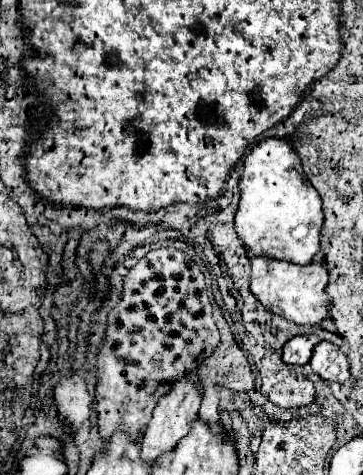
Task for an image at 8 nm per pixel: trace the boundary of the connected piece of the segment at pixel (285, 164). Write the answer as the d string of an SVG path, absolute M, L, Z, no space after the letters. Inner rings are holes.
M264 139L260 141L250 155L244 161L244 171L240 177L240 203L234 213L234 227L242 243L246 245L250 255L266 255L280 261L290 261L296 265L308 265L312 263L312 257L320 249L320 229L324 223L322 213L322 201L316 189L312 189L312 183L308 183L300 157L292 153L292 143L284 139Z

